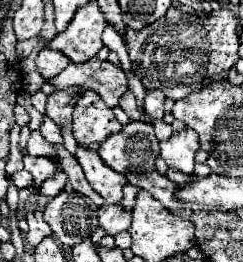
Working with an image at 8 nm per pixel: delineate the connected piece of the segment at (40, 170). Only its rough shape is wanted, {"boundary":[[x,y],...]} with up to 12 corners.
{"boundary":[[23,157],[25,169],[33,175],[33,199],[37,203],[39,187],[57,171],[49,157]]}

